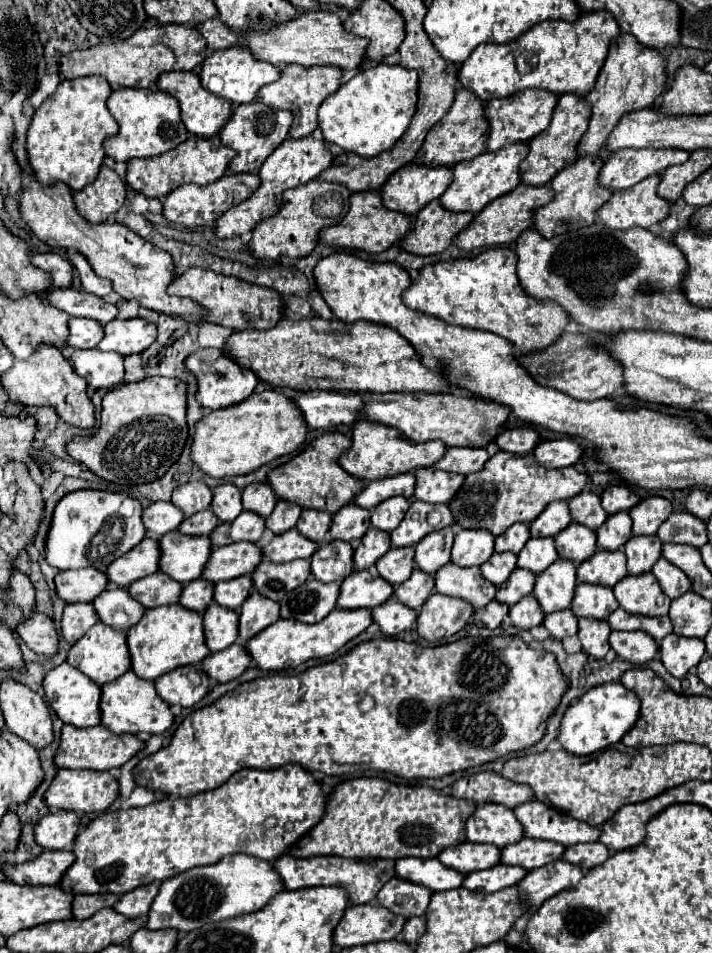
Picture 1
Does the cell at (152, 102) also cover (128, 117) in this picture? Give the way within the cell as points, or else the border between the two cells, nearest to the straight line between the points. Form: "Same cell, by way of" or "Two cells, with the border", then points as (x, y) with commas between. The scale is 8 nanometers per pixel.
Same cell, by way of (140, 111)

